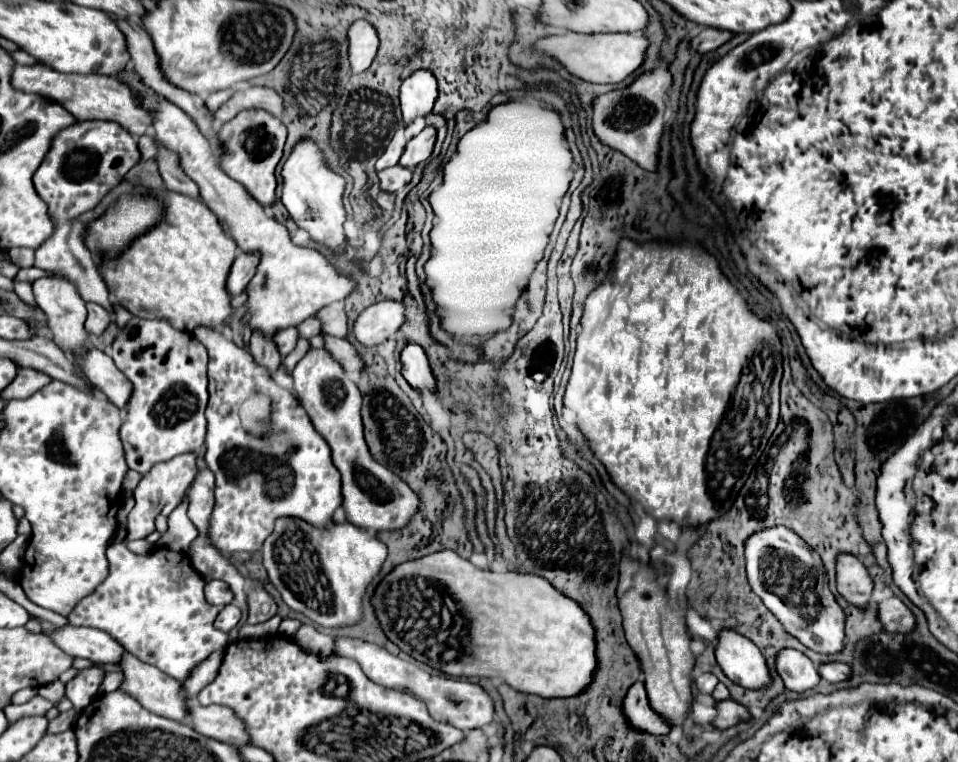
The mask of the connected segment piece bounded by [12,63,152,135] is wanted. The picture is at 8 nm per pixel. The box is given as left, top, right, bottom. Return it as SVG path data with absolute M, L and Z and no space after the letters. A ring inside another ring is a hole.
M42 63L36 65L14 65L12 71L12 87L24 93L34 93L40 95L48 101L60 103L68 113L74 115L76 121L86 121L86 119L100 119L100 121L114 121L122 125L126 131L132 135L144 135L150 125L152 117L144 109L136 105L136 99L130 91L128 85L120 83L118 77L110 75L80 75L80 73L60 73L52 67L46 67Z

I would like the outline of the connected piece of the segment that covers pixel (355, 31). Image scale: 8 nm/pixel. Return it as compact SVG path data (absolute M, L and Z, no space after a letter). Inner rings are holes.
M360 19L348 29L348 61L352 73L362 73L370 67L378 51L378 35L374 27Z

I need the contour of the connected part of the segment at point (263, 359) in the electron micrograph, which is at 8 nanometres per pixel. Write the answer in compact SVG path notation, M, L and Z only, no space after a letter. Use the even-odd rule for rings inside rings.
M254 331L252 339L250 339L250 355L254 357L254 361L258 365L266 367L270 375L274 375L278 371L278 365L282 361L282 357L278 355L278 349L274 347L274 341L262 339L262 335L258 335L258 331Z

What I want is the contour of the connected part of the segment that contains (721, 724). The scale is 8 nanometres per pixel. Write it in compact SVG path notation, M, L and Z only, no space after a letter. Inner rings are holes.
M732 699L718 701L718 703L716 703L716 711L718 711L718 713L716 713L716 719L712 721L712 725L714 725L716 729L728 729L728 727L736 725L738 721L750 717L748 709L746 709L744 705L740 705L740 703L732 701Z

